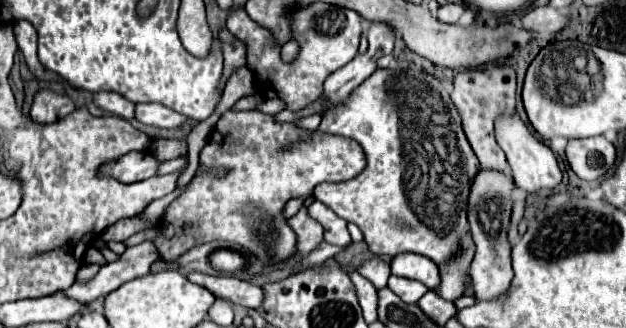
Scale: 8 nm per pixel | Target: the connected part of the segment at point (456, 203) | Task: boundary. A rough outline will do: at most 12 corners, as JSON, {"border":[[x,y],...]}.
{"border":[[375,70],[321,132],[367,168],[313,196],[377,256],[443,264],[479,170],[441,82]]}

